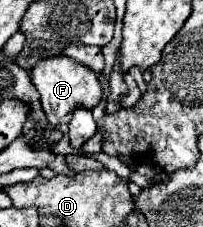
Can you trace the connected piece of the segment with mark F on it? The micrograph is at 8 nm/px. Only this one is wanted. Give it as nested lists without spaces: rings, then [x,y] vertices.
[[[56,55],[56,57],[48,57],[48,59],[38,61],[34,65],[34,69],[30,71],[30,77],[32,77],[34,87],[40,93],[44,113],[54,127],[60,125],[64,119],[68,119],[78,107],[92,109],[102,99],[102,85],[98,81],[96,73],[92,69],[64,57],[64,55]]]

